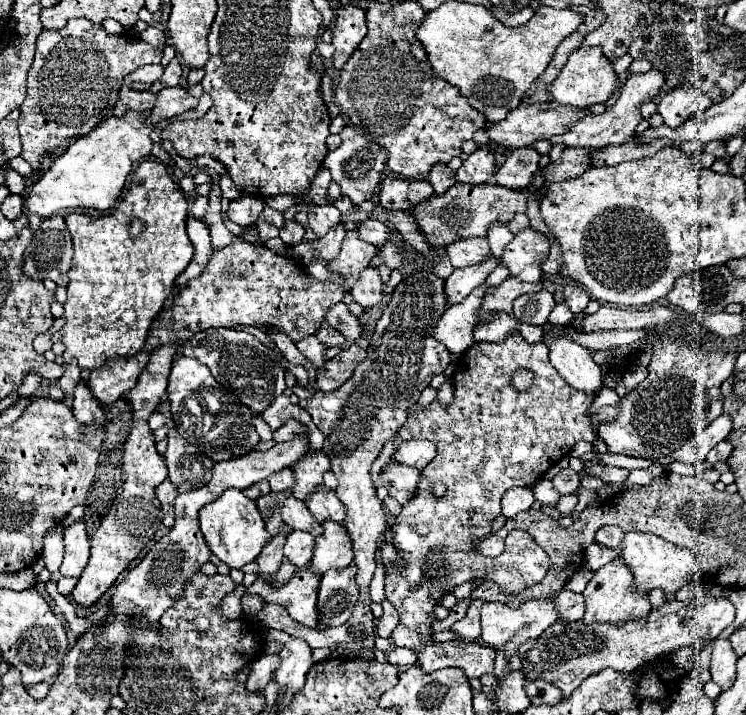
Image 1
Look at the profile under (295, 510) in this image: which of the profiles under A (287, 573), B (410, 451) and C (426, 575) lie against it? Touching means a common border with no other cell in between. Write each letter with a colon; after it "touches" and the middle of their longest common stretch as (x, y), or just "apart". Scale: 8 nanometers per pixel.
A: apart
B: apart
C: apart

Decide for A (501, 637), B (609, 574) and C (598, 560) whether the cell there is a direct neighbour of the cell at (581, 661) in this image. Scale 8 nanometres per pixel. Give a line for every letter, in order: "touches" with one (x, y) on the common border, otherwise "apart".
A: touches (538, 636)
B: touches (616, 625)
C: apart

